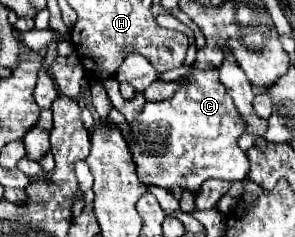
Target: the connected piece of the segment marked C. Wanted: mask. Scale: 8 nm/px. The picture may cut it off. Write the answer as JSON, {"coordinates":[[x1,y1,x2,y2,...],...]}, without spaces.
{"coordinates":[[191,66,191,74,183,78,179,90,169,100,147,102,143,114,129,124,129,130,131,130,129,148,137,164,137,176,143,184,161,186,177,196,181,188,189,188,191,192,197,192,199,186,209,178,219,178,219,180,247,178,249,158,237,146,237,138,245,132,245,124,239,118,239,112,235,110,225,86,219,82,219,70,203,72]]}

